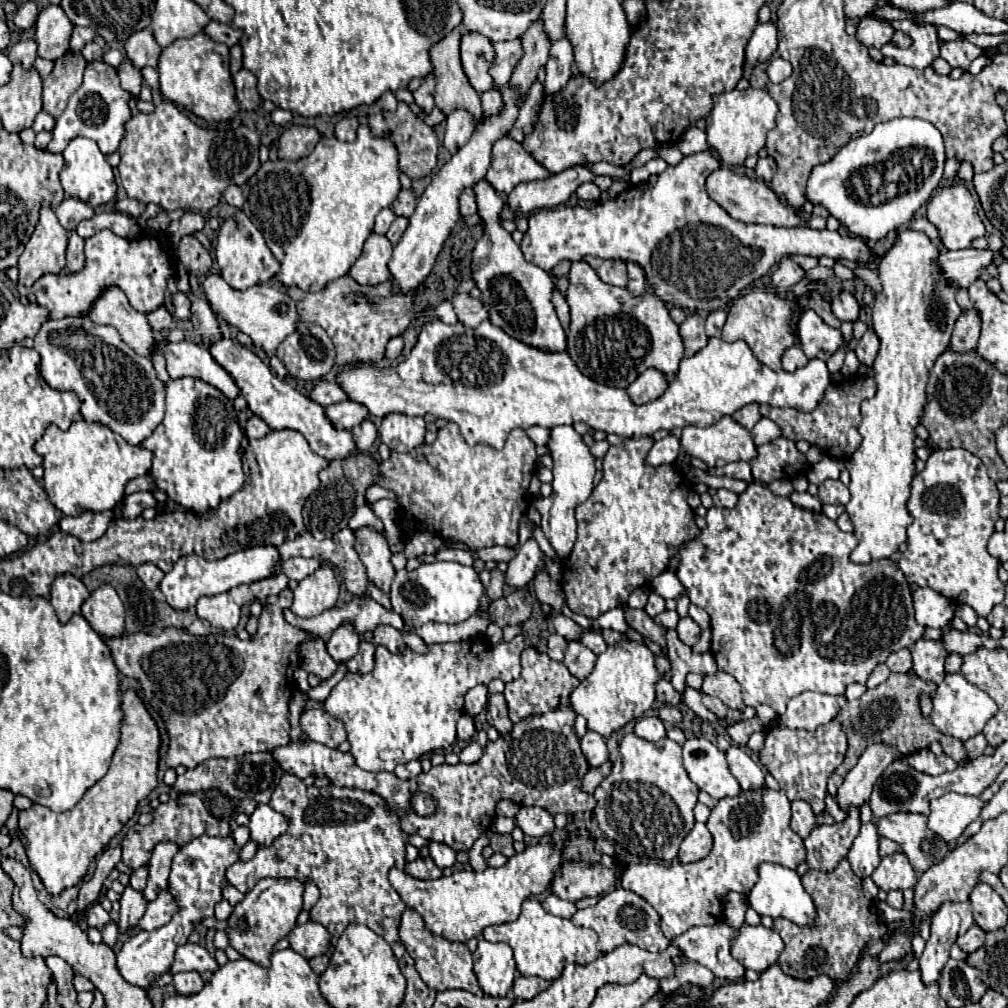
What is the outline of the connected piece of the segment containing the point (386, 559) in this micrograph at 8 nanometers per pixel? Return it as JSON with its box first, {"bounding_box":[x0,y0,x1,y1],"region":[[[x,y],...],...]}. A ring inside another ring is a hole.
{"bounding_box":[356,526,394,592],"region":[[[362,526],[356,532],[356,552],[362,560],[362,564],[366,566],[368,572],[368,580],[372,580],[380,590],[390,592],[390,584],[394,578],[394,566],[390,564],[392,552],[388,548],[388,542],[384,538],[382,532]]]}

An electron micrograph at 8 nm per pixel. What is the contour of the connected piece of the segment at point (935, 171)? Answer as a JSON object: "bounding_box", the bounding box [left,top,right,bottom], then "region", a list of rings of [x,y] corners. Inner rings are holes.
{"bounding_box":[806,118,946,242],"region":[[[894,118],[888,122],[876,124],[870,134],[850,140],[830,162],[816,166],[808,180],[806,198],[812,204],[822,204],[852,234],[858,234],[860,238],[866,238],[868,242],[876,242],[876,240],[884,238],[890,230],[896,230],[898,226],[908,224],[912,214],[930,200],[932,192],[938,188],[938,184],[942,180],[944,158],[946,158],[944,140],[942,140],[940,130],[934,124],[920,120],[920,118]],[[904,156],[906,156],[906,170],[904,170]],[[888,158],[892,162],[898,162],[900,172],[906,172],[906,180],[900,178],[900,182],[898,182],[898,186],[906,186],[904,192],[878,206],[864,204],[858,198],[850,196],[852,194],[850,178],[858,170],[886,162]]]}

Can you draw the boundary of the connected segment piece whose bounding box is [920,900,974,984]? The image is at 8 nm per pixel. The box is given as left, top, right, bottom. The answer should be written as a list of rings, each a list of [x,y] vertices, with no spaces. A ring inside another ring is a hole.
[[[968,900],[966,902],[944,902],[930,916],[930,938],[920,956],[920,972],[922,972],[924,984],[938,982],[940,970],[950,958],[952,944],[972,924],[974,920],[972,920],[972,910],[970,910]]]

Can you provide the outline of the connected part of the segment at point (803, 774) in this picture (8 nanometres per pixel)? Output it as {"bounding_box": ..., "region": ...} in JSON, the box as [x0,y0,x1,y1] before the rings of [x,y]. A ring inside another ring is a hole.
{"bounding_box":[758,718,848,816],"region":[[[838,718],[818,726],[816,730],[790,730],[786,726],[772,724],[764,732],[764,746],[758,752],[760,762],[768,768],[768,772],[776,778],[780,788],[786,792],[790,800],[806,800],[814,814],[820,816],[826,810],[826,782],[836,772],[836,768],[844,762],[848,752],[848,740],[842,730]]]}

